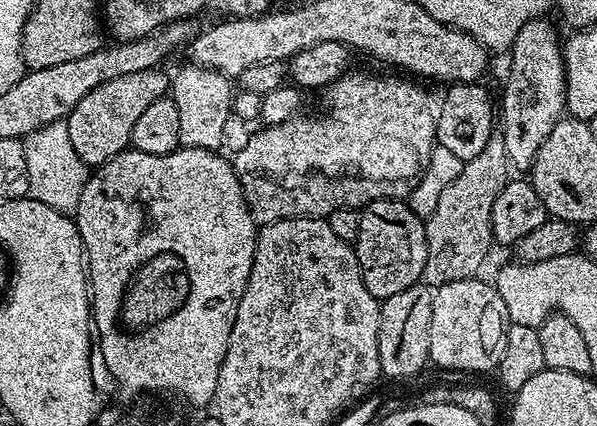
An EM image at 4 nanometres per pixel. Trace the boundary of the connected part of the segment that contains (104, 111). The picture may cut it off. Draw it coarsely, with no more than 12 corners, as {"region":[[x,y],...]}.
{"region":[[152,68],[99,83],[65,126],[85,165],[130,148],[135,119],[170,92]]}

